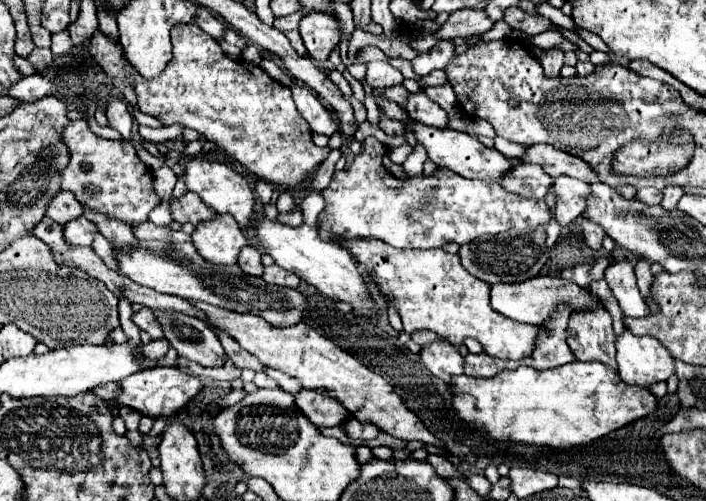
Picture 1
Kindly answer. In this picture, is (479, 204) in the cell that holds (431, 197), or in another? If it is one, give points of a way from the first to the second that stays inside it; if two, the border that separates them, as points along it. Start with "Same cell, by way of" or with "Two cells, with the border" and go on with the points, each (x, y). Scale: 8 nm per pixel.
Same cell, by way of (462, 202)

